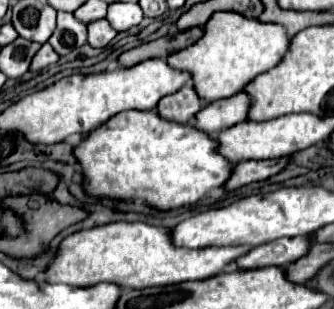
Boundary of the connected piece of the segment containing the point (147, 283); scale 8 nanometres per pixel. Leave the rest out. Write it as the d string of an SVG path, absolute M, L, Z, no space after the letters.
M116 221L94 229L78 231L66 237L60 245L60 253L46 271L48 283L68 283L88 287L92 283L118 283L122 289L144 289L156 285L172 285L196 279L208 279L222 273L228 265L236 263L240 255L252 251L250 245L236 247L202 247L188 249L178 247L172 241L170 227L156 227L142 221Z

